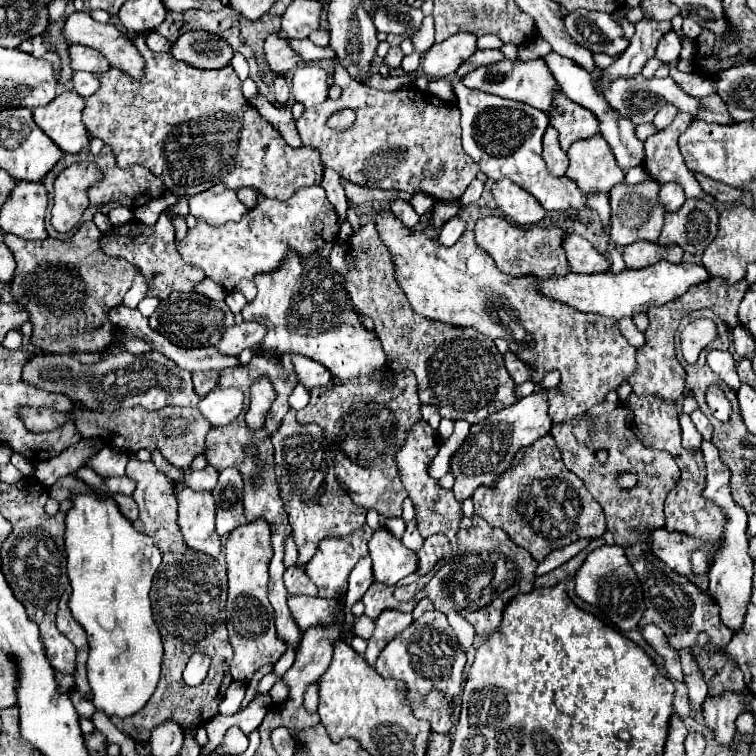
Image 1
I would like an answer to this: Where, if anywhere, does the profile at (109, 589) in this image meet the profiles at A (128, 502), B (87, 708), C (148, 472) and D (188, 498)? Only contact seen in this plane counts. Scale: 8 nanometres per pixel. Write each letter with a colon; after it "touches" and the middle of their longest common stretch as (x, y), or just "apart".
A: touches (119, 509)
B: touches (92, 702)
C: touches (153, 621)
D: apart

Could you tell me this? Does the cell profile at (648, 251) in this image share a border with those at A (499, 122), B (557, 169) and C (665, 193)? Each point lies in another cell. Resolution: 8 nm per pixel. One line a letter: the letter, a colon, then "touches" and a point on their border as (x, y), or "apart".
A: apart
B: apart
C: apart

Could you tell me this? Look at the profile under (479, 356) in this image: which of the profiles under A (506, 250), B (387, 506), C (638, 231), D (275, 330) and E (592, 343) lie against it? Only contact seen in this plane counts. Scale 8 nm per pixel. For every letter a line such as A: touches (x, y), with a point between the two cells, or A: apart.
A: apart
B: touches (415, 377)
C: apart
D: touches (381, 347)
E: touches (407, 296)

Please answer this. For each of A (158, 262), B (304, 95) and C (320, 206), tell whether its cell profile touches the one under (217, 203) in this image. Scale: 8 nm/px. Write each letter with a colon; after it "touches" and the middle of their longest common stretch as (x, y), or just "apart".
A: apart
B: apart
C: touches (225, 222)

